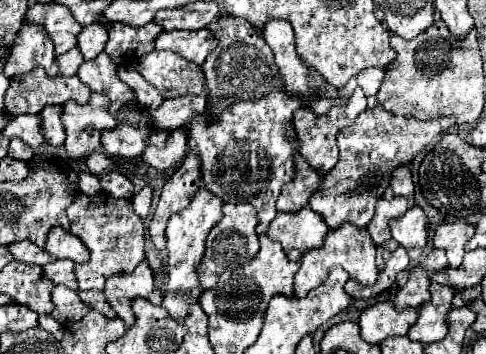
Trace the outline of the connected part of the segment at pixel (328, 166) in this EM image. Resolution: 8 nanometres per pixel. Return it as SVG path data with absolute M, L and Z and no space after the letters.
M356 87L356 91L350 97L350 103L346 107L330 107L330 111L322 117L314 115L308 107L296 111L294 115L294 127L298 133L298 141L300 141L300 149L298 153L304 157L304 161L322 177L326 173L330 173L338 161L338 147L336 147L336 135L340 129L348 127L348 123L352 123L362 111L366 109L366 95L360 87Z

